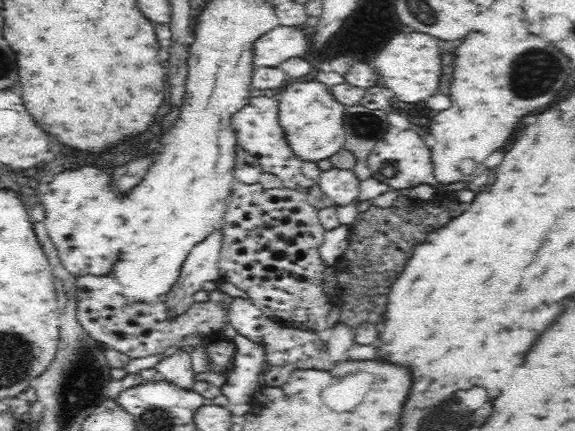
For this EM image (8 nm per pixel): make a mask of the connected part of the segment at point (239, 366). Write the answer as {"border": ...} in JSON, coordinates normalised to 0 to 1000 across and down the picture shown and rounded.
{"border":[[[421,773],[405,787],[410,803],[405,849],[393,865],[393,884],[384,896],[384,912],[393,921],[393,949],[409,963],[424,963],[442,944],[440,912],[449,898],[445,872],[450,849],[461,833],[459,796],[437,791]]]}

